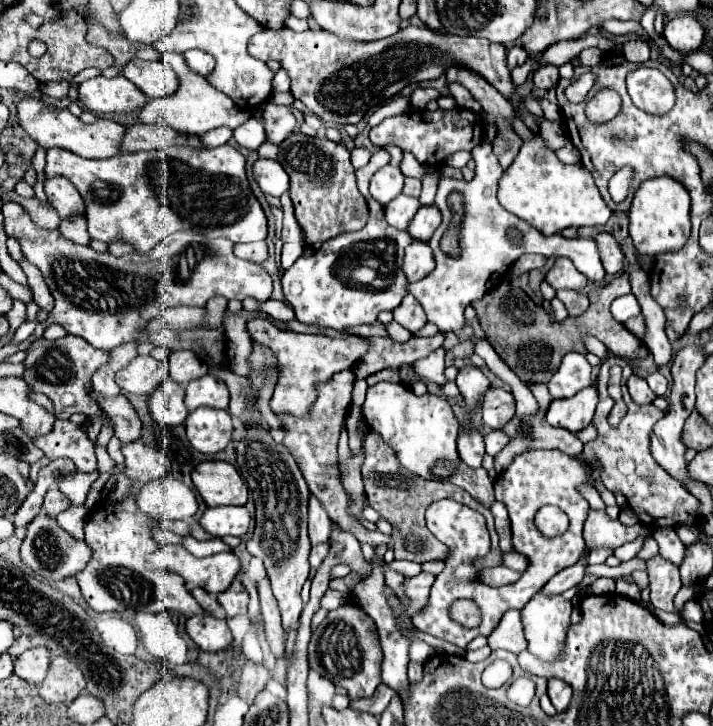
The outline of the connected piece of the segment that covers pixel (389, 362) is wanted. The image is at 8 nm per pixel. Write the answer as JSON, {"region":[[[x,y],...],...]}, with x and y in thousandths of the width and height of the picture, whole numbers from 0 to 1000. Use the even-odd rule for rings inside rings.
{"region":[[[614,459],[600,467],[578,464],[569,472],[558,472],[550,467],[519,464],[519,483],[496,503],[496,514],[502,522],[513,522],[516,517],[541,508],[558,506],[561,500],[581,500],[589,492],[597,492],[609,481],[623,472],[623,459]]]}

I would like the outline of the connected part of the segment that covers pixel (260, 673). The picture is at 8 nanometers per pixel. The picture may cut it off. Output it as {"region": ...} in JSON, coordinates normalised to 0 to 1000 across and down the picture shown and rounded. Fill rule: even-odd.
{"region":[[[345,910],[339,930],[337,930],[337,941],[334,941],[334,957],[351,971],[356,960],[370,949],[376,933],[379,933],[379,924],[370,916]]]}

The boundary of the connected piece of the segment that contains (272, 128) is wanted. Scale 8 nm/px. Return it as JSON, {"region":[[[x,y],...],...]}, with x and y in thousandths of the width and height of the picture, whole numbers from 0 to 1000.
{"region":[[[379,139],[370,150],[370,178],[373,178],[376,194],[393,200],[415,178],[415,161],[410,156],[410,147],[387,145]]]}

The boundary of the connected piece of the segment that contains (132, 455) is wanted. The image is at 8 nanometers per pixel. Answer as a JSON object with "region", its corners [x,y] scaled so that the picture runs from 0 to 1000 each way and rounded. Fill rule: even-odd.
{"region":[[[196,607],[171,613],[171,624],[174,624],[174,640],[177,640],[174,652],[185,663],[205,668],[219,660],[227,660],[236,652],[236,643],[238,643],[236,632],[224,621],[205,616]]]}

